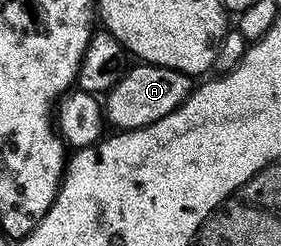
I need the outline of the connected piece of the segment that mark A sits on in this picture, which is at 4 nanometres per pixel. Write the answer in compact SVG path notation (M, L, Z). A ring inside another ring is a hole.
M138 62L137 67L130 66L124 77L104 96L103 110L106 120L114 123L117 131L143 129L183 105L183 101L192 93L194 80L182 71L160 67L154 63Z

